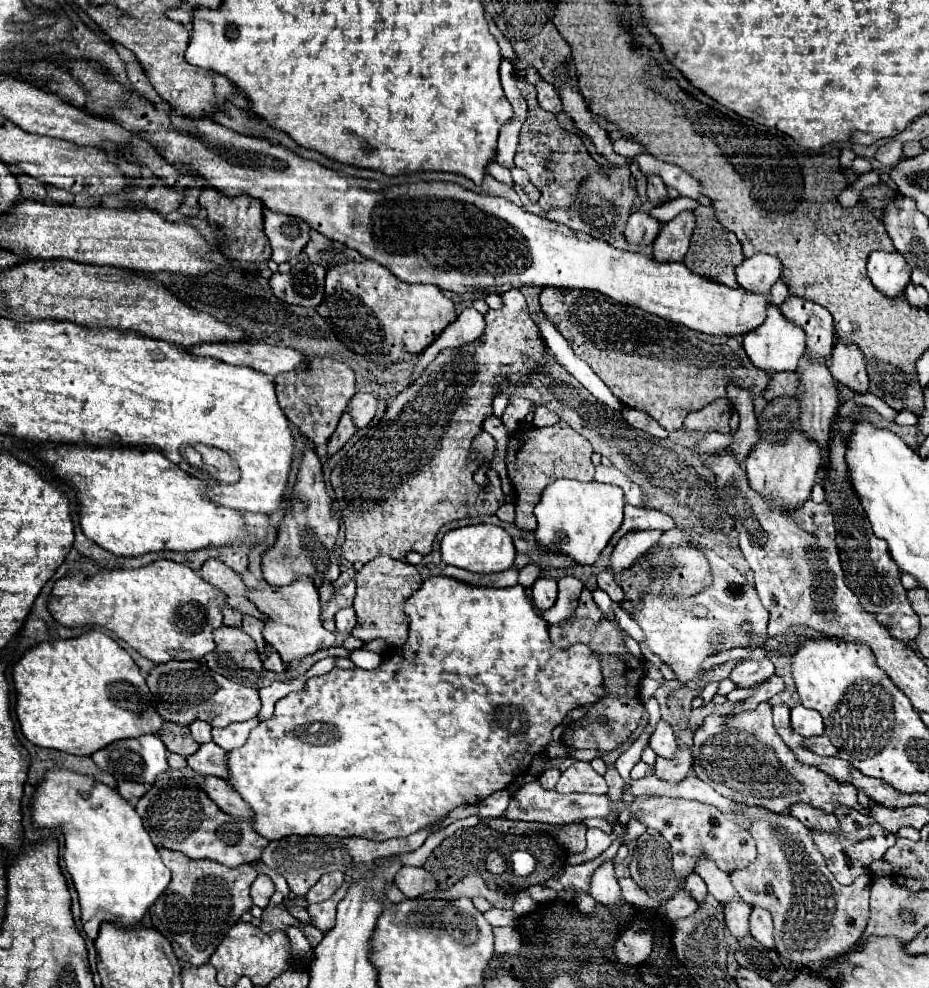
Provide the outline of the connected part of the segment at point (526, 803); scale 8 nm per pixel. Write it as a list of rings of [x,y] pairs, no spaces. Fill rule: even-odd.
[[[529,781],[523,785],[509,801],[505,811],[507,819],[521,819],[521,821],[539,821],[539,823],[553,823],[553,825],[567,825],[575,821],[585,821],[591,817],[607,817],[611,815],[611,799],[607,795],[583,795],[583,793],[569,793],[561,795],[557,791],[543,789],[539,781]]]

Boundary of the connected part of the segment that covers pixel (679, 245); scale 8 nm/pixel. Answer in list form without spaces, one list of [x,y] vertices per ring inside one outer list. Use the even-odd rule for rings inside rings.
[[[683,211],[671,221],[663,223],[657,239],[653,241],[653,257],[657,261],[681,261],[689,249],[693,225],[693,211]]]

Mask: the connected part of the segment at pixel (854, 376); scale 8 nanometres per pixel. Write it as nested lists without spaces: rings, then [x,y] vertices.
[[[835,337],[829,369],[839,383],[855,389],[857,393],[867,393],[869,379],[865,371],[865,357],[857,345],[845,343],[841,337]]]

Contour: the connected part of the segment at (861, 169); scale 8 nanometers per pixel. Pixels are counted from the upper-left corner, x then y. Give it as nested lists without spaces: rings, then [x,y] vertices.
[[[855,157],[853,165],[851,165],[851,171],[853,171],[853,175],[855,175],[855,177],[861,177],[861,175],[865,175],[865,173],[873,171],[873,167],[871,167],[869,159],[865,159],[865,157]]]

